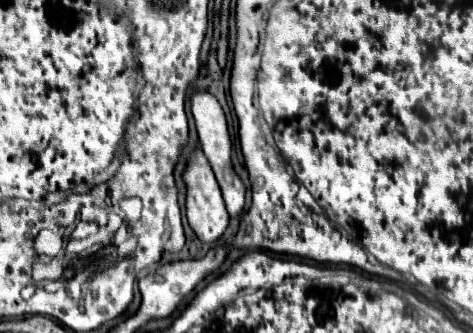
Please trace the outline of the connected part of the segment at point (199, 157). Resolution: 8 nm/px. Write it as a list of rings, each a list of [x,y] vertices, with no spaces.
[[[197,150],[189,160],[189,166],[185,172],[185,184],[187,184],[187,220],[193,232],[201,242],[217,242],[229,226],[229,214],[221,196],[221,188],[201,150]]]

